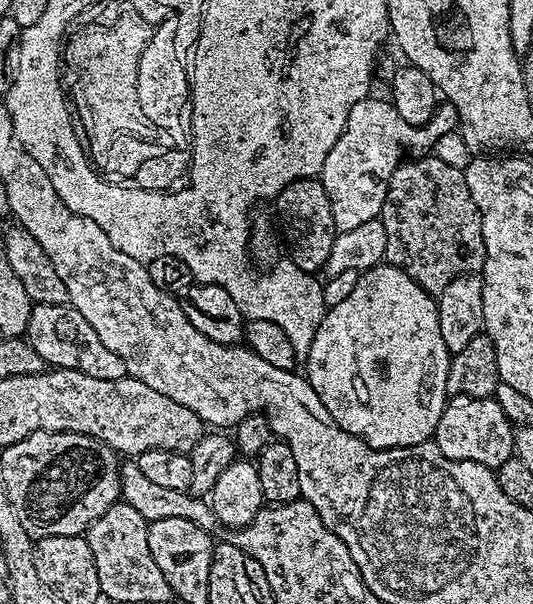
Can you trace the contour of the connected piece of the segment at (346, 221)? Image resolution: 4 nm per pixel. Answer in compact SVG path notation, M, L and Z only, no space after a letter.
M370 97L356 103L347 117L347 125L343 125L343 133L339 133L339 141L335 141L331 153L327 153L319 176L331 203L336 230L355 229L378 218L391 177L406 158L405 151L410 151L408 154L413 157L432 152L435 141L439 141L443 133L451 133L458 127L457 110L448 101L442 102L431 121L421 127L407 125L407 121L395 113L388 98Z

